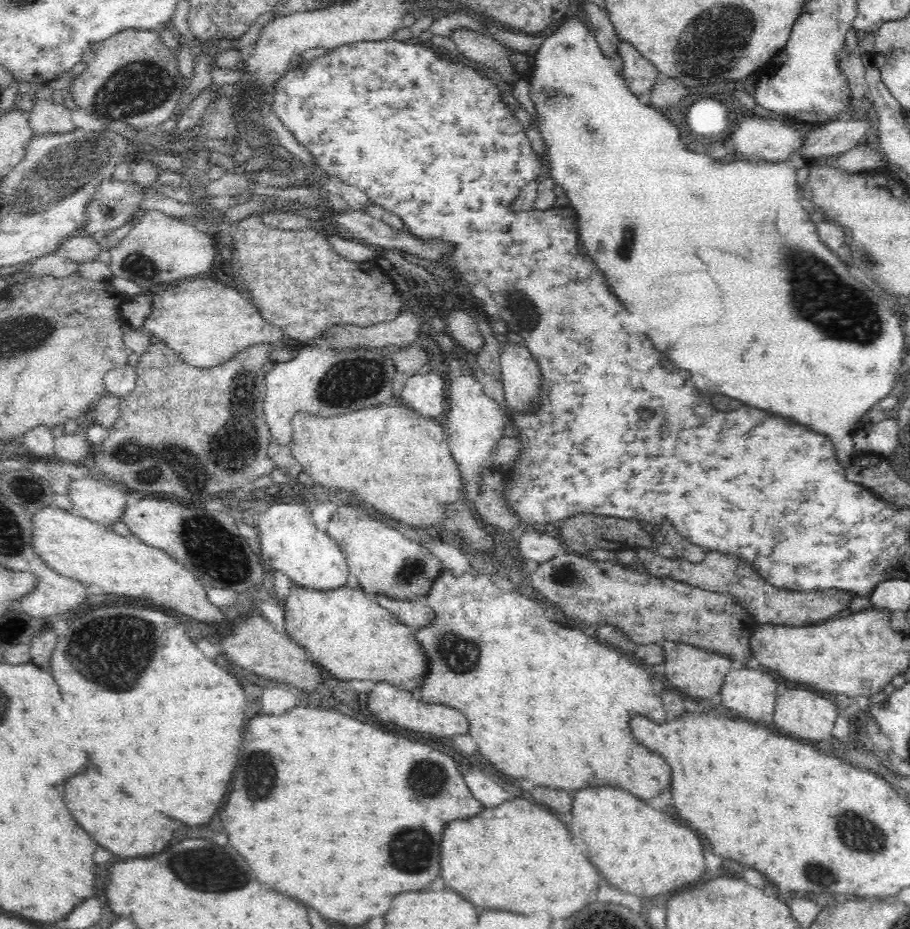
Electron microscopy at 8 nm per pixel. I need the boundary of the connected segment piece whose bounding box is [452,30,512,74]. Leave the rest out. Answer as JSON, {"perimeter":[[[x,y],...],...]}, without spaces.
{"perimeter":[[[456,30],[452,34],[452,40],[456,42],[460,54],[470,60],[476,62],[480,66],[488,66],[502,72],[512,72],[512,64],[508,59],[508,49],[506,46],[500,46],[496,40],[474,32],[474,30]]]}

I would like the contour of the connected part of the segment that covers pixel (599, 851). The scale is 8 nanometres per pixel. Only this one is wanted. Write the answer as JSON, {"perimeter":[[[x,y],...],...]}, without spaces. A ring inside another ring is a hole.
{"perimeter":[[[613,786],[584,788],[576,792],[572,804],[572,820],[569,831],[575,839],[580,836],[590,850],[592,864],[598,872],[624,894],[636,894],[642,898],[654,898],[660,894],[678,893],[700,880],[706,870],[704,848],[700,838],[686,826],[670,818],[670,812],[658,811],[629,792]]]}

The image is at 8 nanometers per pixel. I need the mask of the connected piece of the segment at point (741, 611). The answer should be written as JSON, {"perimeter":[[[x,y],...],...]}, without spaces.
{"perimeter":[[[569,551],[539,564],[529,580],[547,604],[558,604],[566,616],[614,624],[636,644],[666,640],[690,644],[727,656],[736,668],[752,660],[749,640],[758,623],[731,594],[696,588],[670,577],[639,573],[617,561],[597,561]]]}

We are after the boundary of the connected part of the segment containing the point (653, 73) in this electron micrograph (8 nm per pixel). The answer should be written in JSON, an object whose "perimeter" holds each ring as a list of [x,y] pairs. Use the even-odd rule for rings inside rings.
{"perimeter":[[[620,42],[619,55],[623,60],[621,74],[629,89],[636,95],[648,94],[654,88],[659,70],[644,58],[629,42]]]}

